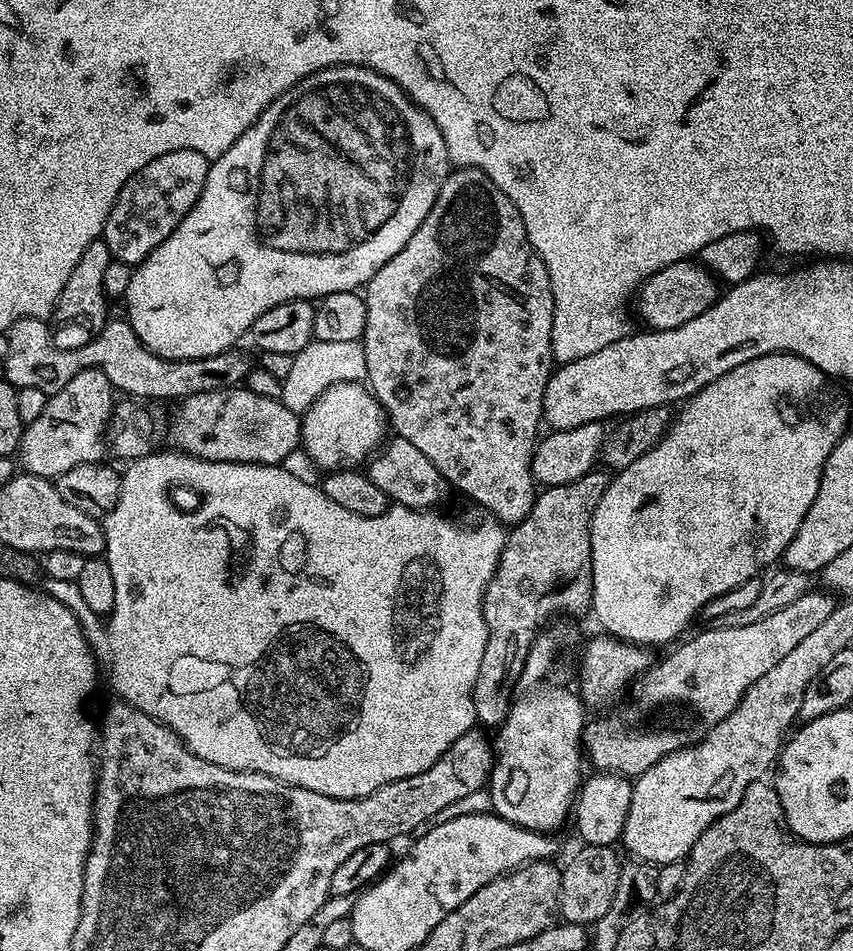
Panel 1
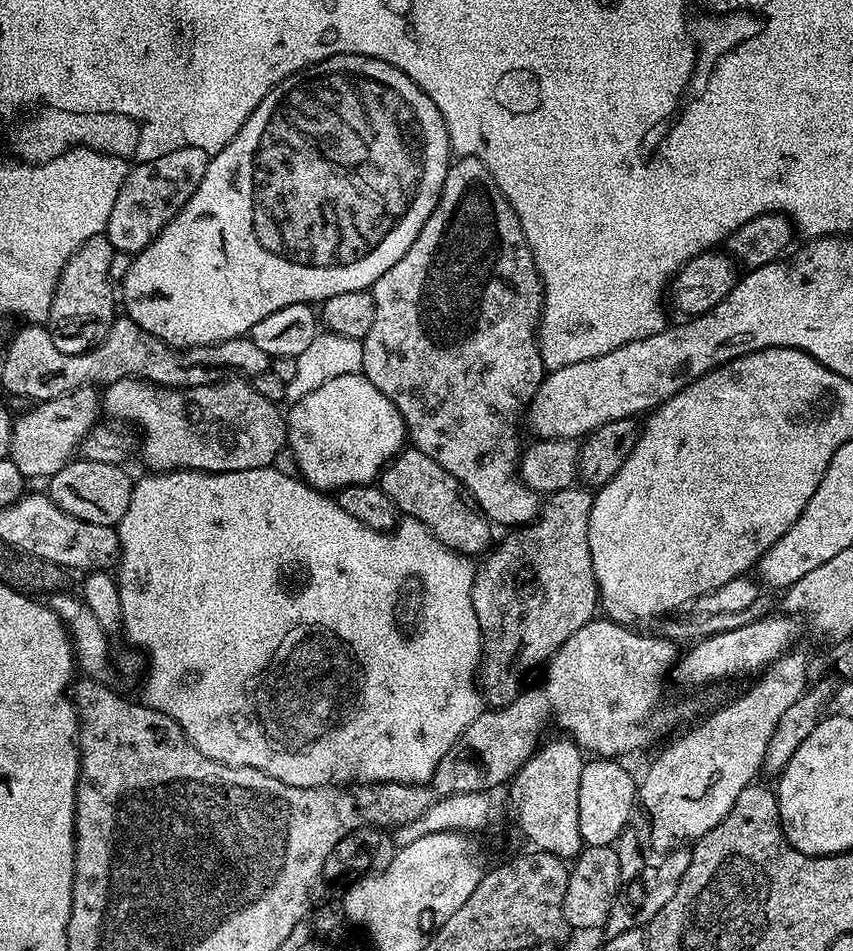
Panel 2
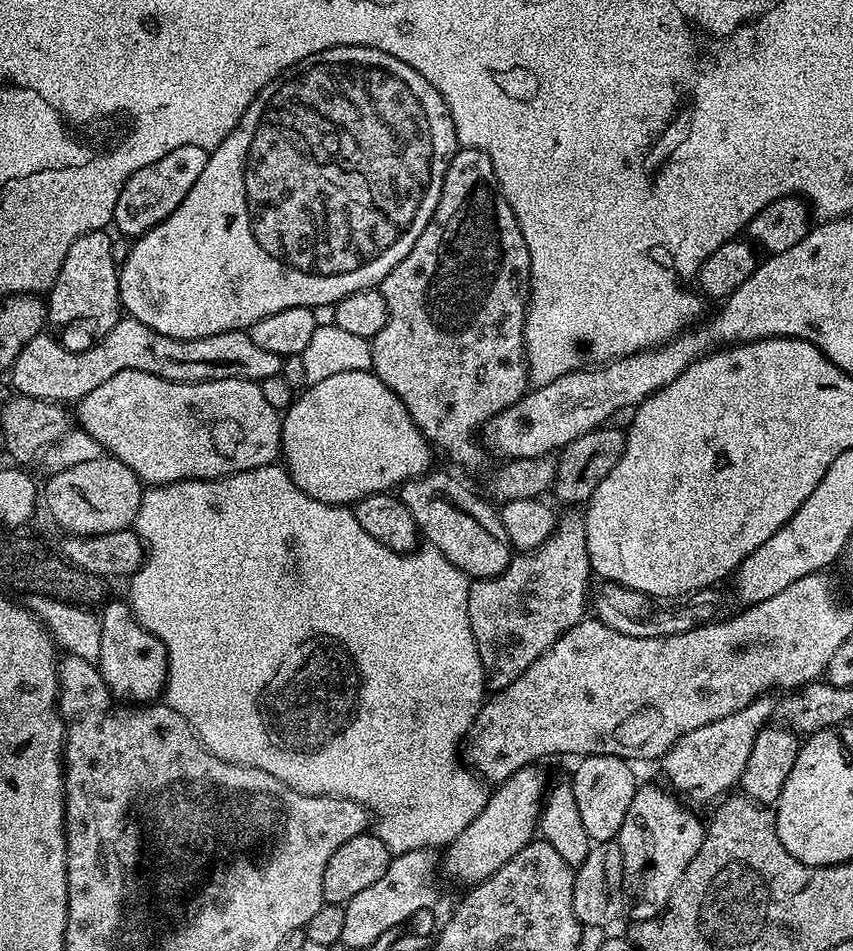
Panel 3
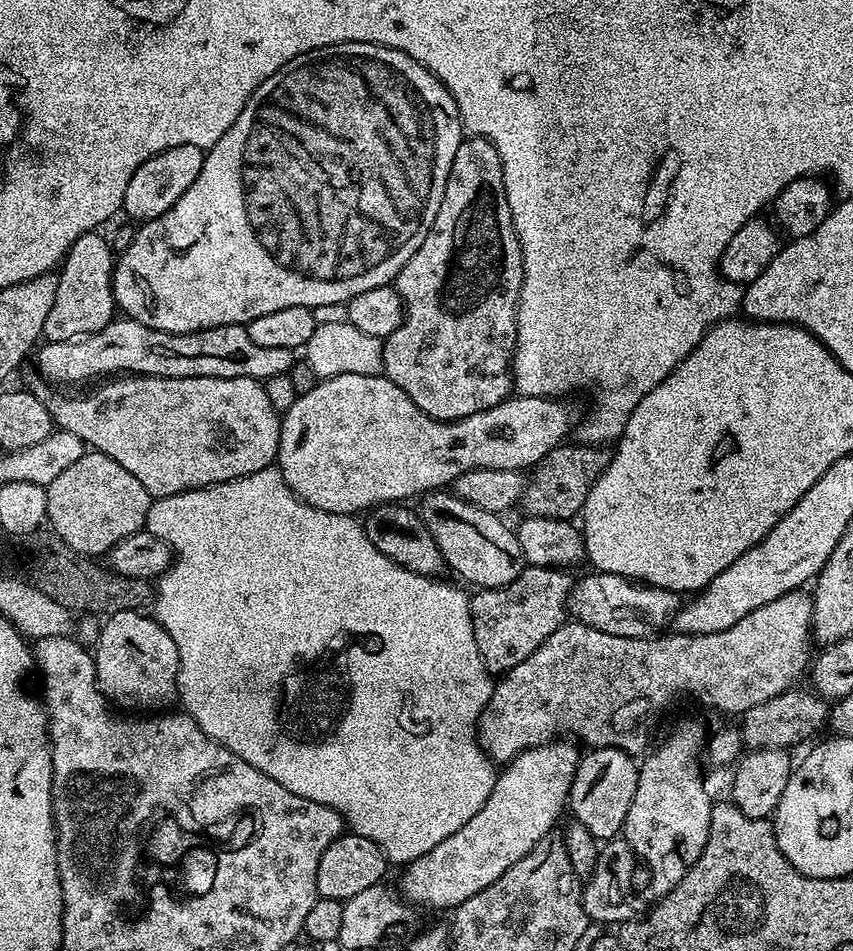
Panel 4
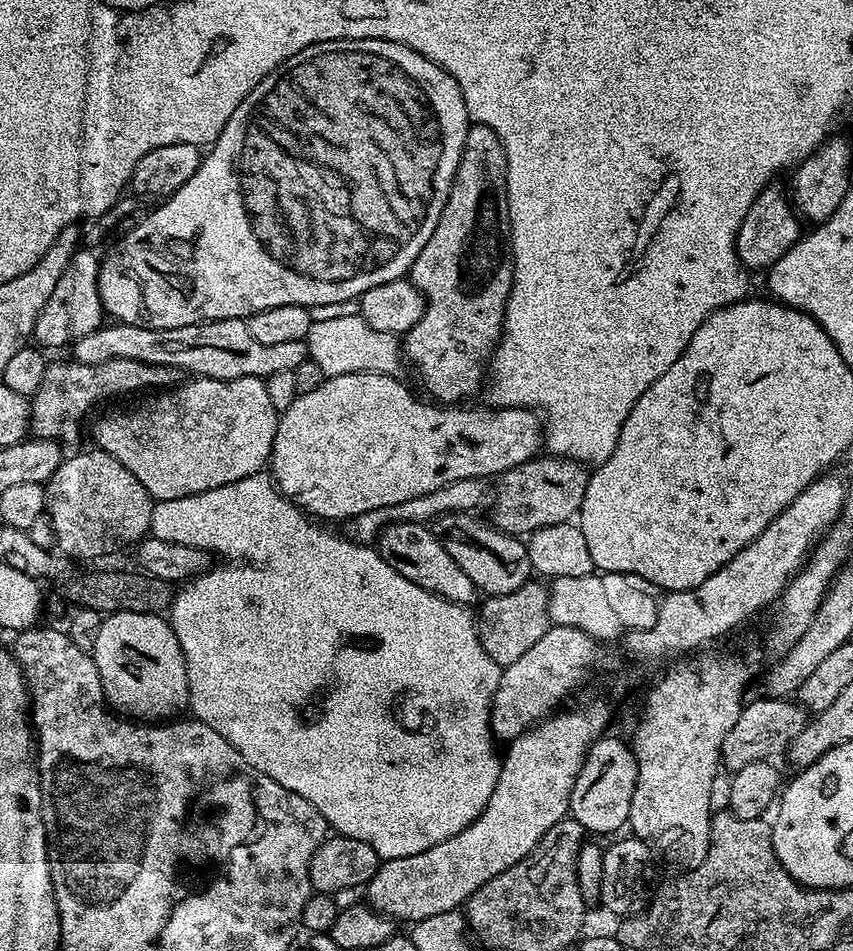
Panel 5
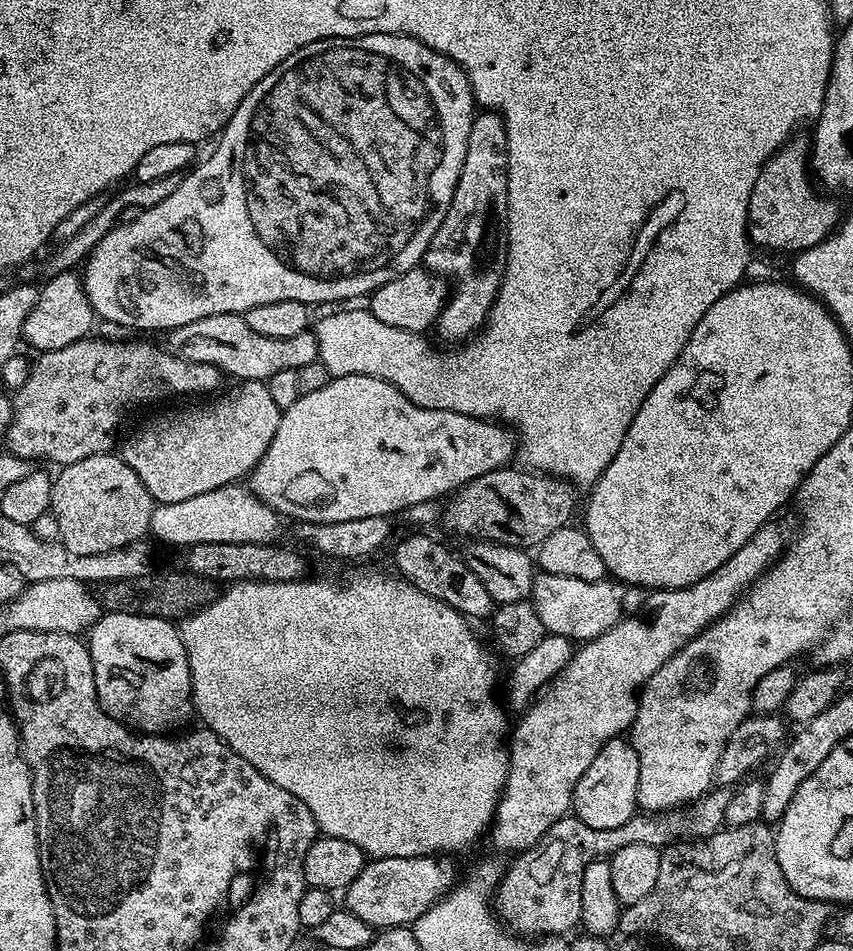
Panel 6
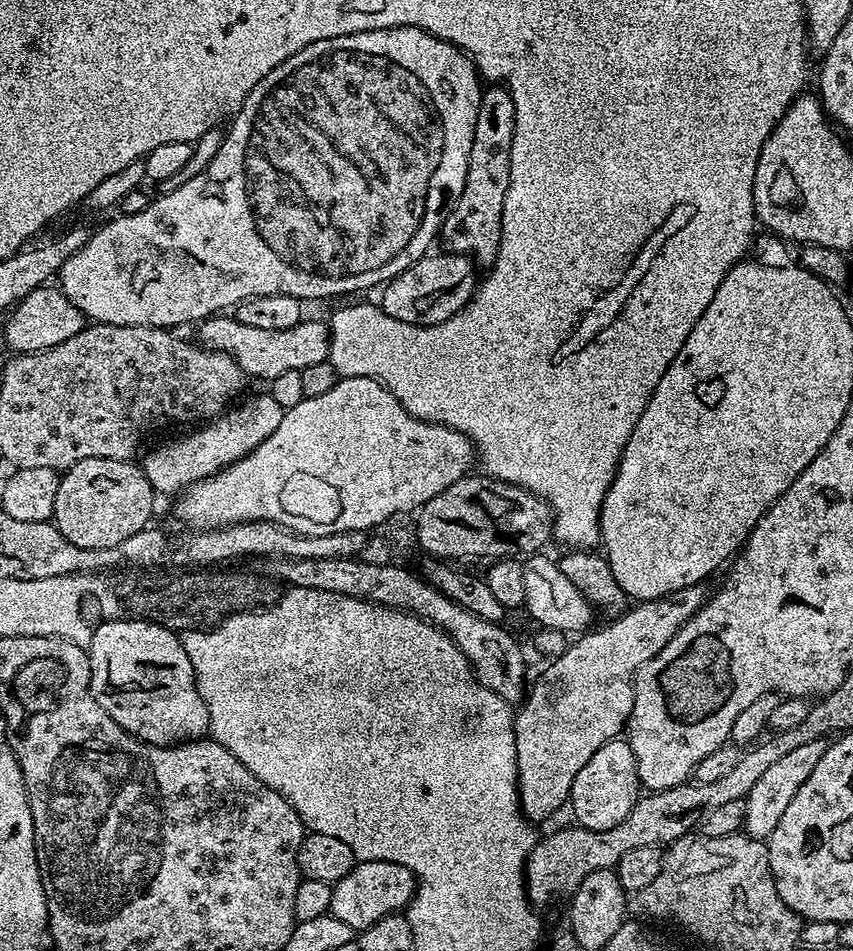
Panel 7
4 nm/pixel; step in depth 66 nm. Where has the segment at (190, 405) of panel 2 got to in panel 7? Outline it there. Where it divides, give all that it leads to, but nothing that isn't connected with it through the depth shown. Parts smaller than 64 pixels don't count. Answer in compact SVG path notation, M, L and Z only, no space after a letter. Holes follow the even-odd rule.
M261 394L243 400L233 403L215 420L185 431L188 432L185 436L166 441L161 448L154 449L142 460L144 473L153 493L183 493L191 484L210 478L215 472L221 472L226 466L249 456L255 448L262 446L262 442L266 442L266 438L270 438L270 434L274 434L274 430L278 430L278 422L282 422L286 409L278 406L272 396Z

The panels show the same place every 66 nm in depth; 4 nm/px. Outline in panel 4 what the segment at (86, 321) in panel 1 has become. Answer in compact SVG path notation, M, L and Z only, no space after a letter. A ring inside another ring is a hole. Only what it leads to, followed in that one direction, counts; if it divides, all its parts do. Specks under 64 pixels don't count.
M94 231L79 236L59 265L58 294L54 294L54 306L50 306L50 315L46 317L45 341L57 344L63 340L93 336L112 323L117 315L116 299L112 293L114 255L109 241L100 235L99 231Z

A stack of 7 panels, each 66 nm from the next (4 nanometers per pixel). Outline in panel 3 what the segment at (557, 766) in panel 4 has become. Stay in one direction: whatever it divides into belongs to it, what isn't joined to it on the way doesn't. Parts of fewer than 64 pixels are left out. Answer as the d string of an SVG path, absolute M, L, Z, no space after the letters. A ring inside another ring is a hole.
M529 766L518 770L510 778L503 780L497 788L500 789L489 795L482 814L478 814L478 818L474 818L474 822L470 822L470 826L466 826L466 830L462 830L462 834L458 834L458 838L443 849L443 875L445 872L450 879L457 880L458 883L464 884L463 886L480 884L486 878L490 878L490 874L502 870L502 866L506 866L506 862L510 862L510 858L514 858L514 854L518 854L518 850L522 850L526 845L531 844L537 835L540 810L546 799L544 772L540 769L540 766Z

